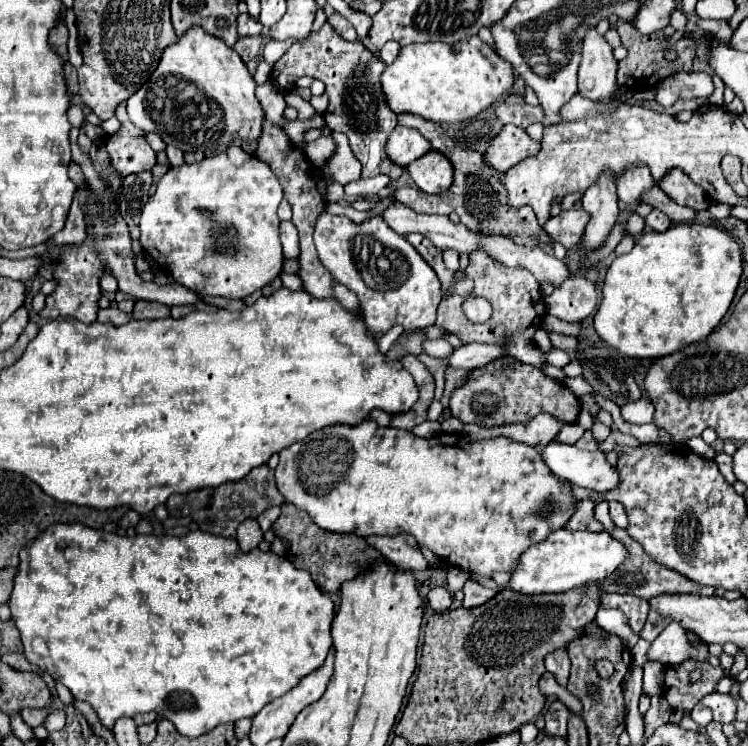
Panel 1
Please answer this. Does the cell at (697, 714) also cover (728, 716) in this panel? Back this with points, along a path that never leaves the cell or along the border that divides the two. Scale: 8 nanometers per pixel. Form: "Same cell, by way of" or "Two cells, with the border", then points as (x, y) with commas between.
Two cells, with the border (698, 704), (700, 704), (703, 708), (711, 709), (713, 720)

